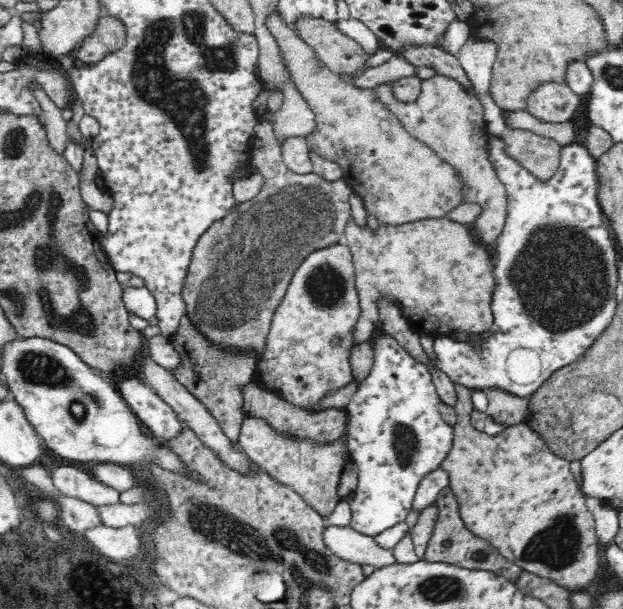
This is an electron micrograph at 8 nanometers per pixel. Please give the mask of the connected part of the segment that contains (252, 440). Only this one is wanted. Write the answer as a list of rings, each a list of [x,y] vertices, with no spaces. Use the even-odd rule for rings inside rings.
[[[244,419],[239,440],[248,457],[266,469],[268,475],[278,483],[292,488],[320,515],[332,515],[339,502],[338,486],[342,473],[339,467],[339,453],[343,448],[341,441],[332,447],[313,447],[305,441],[297,445],[295,441],[287,441],[274,435],[257,419]]]

